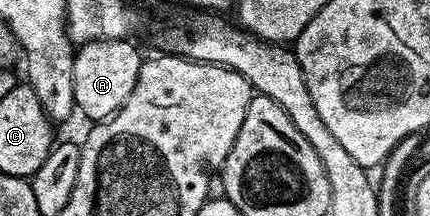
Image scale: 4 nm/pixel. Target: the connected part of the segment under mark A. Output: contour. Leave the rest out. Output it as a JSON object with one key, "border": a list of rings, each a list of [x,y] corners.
{"border":[[[120,38],[119,40],[95,40],[82,42],[76,47],[74,56],[74,104],[78,111],[82,110],[90,119],[90,123],[104,122],[112,118],[119,108],[131,96],[131,88],[135,88],[135,80],[139,80],[139,68],[143,61],[132,41]]]}

